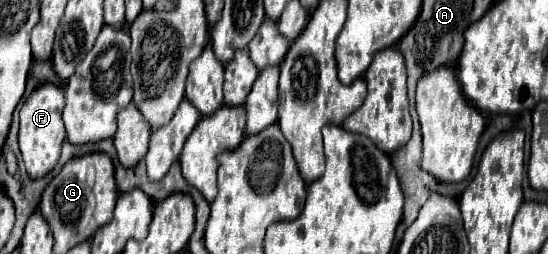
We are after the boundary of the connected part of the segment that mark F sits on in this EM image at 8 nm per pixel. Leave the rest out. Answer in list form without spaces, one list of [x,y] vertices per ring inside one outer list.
[[[42,84],[38,86],[20,108],[20,152],[26,166],[26,172],[32,180],[38,180],[46,176],[60,158],[60,146],[66,140],[66,130],[62,122],[62,110],[64,110],[64,92],[56,84]]]

